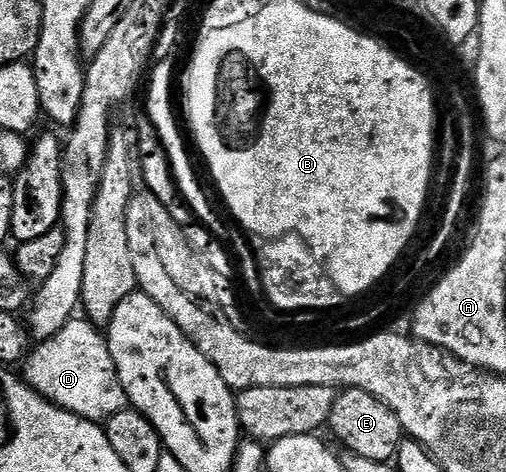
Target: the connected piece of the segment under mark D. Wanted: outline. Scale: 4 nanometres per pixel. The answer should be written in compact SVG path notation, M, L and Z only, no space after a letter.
M86 317L69 319L60 333L41 340L21 364L20 375L50 403L96 424L111 419L128 403L110 356L107 336Z

